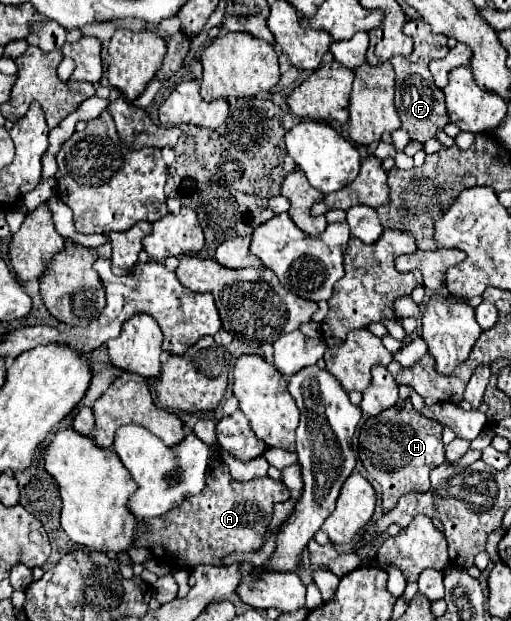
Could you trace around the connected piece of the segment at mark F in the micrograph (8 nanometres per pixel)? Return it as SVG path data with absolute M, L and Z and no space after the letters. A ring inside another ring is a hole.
M420 18L408 20L402 30L404 30L404 34L412 36L414 50L408 58L392 58L390 60L394 66L394 72L396 72L396 110L398 110L402 128L408 130L410 138L418 140L418 142L426 142L426 140L434 138L434 134L440 132L450 122L446 116L444 92L434 86L432 74L428 72L430 60L438 60L448 54L448 48L446 48L448 38L434 34L430 30L430 26Z

